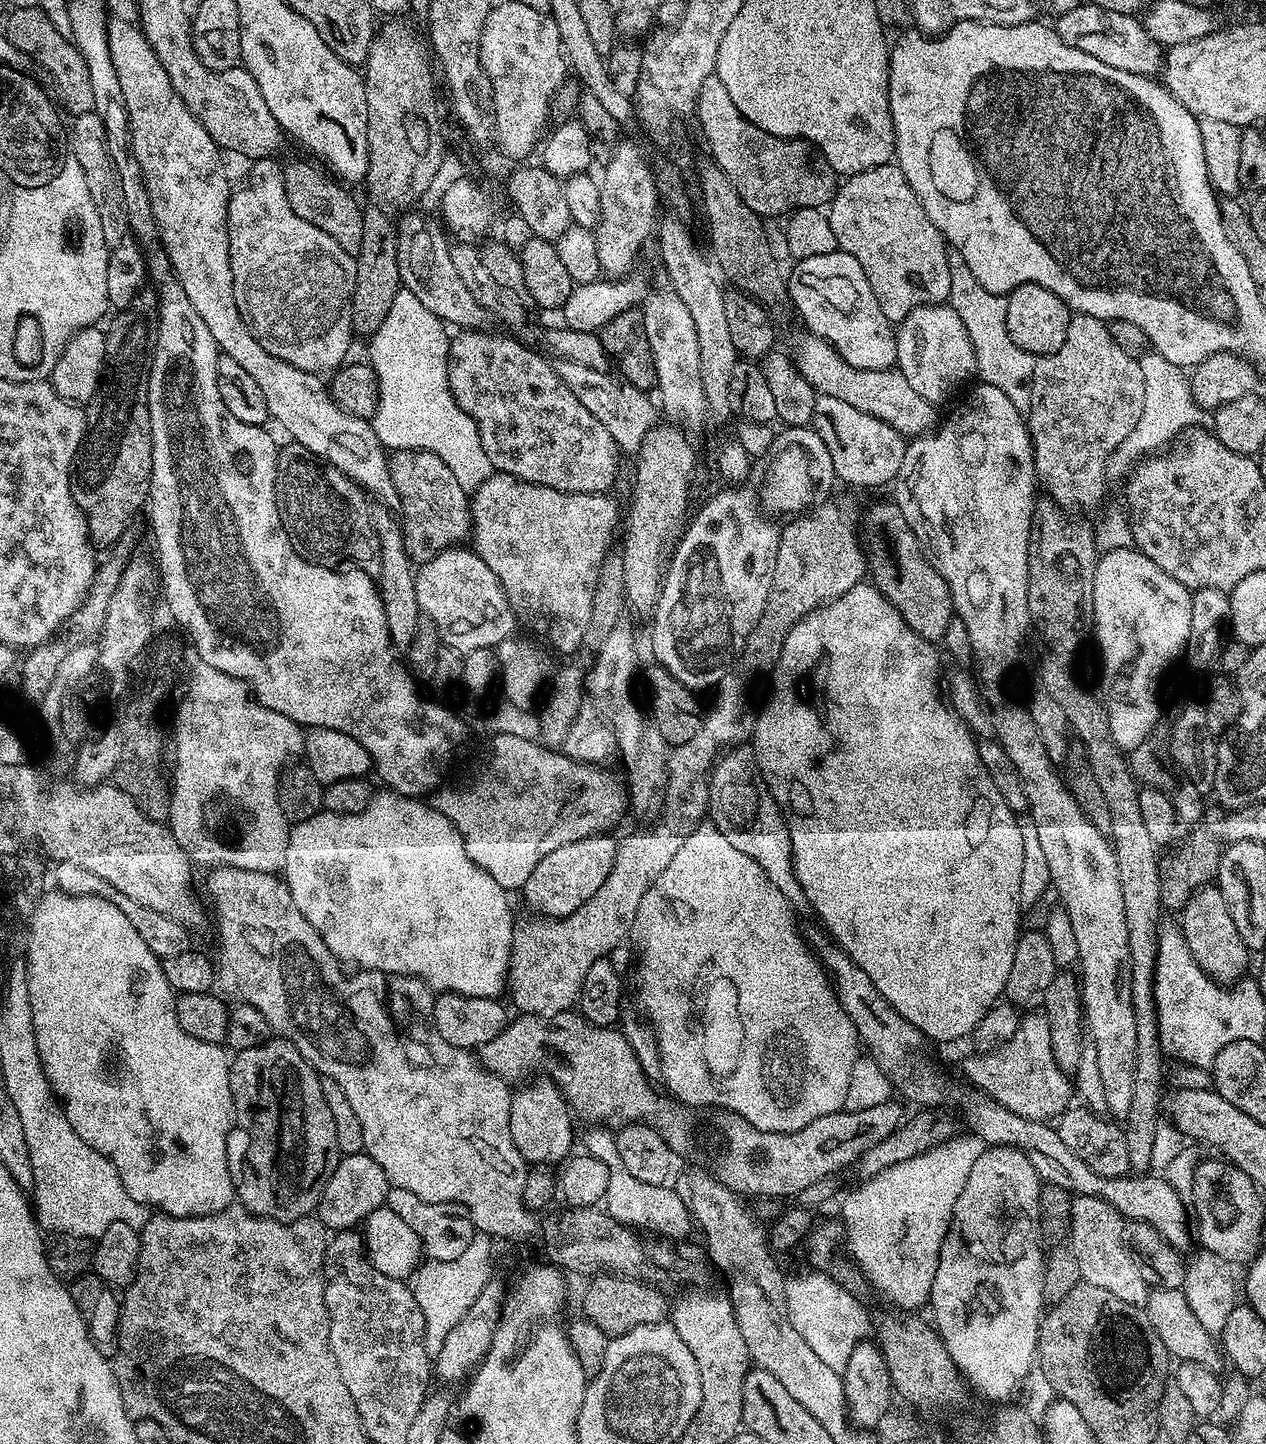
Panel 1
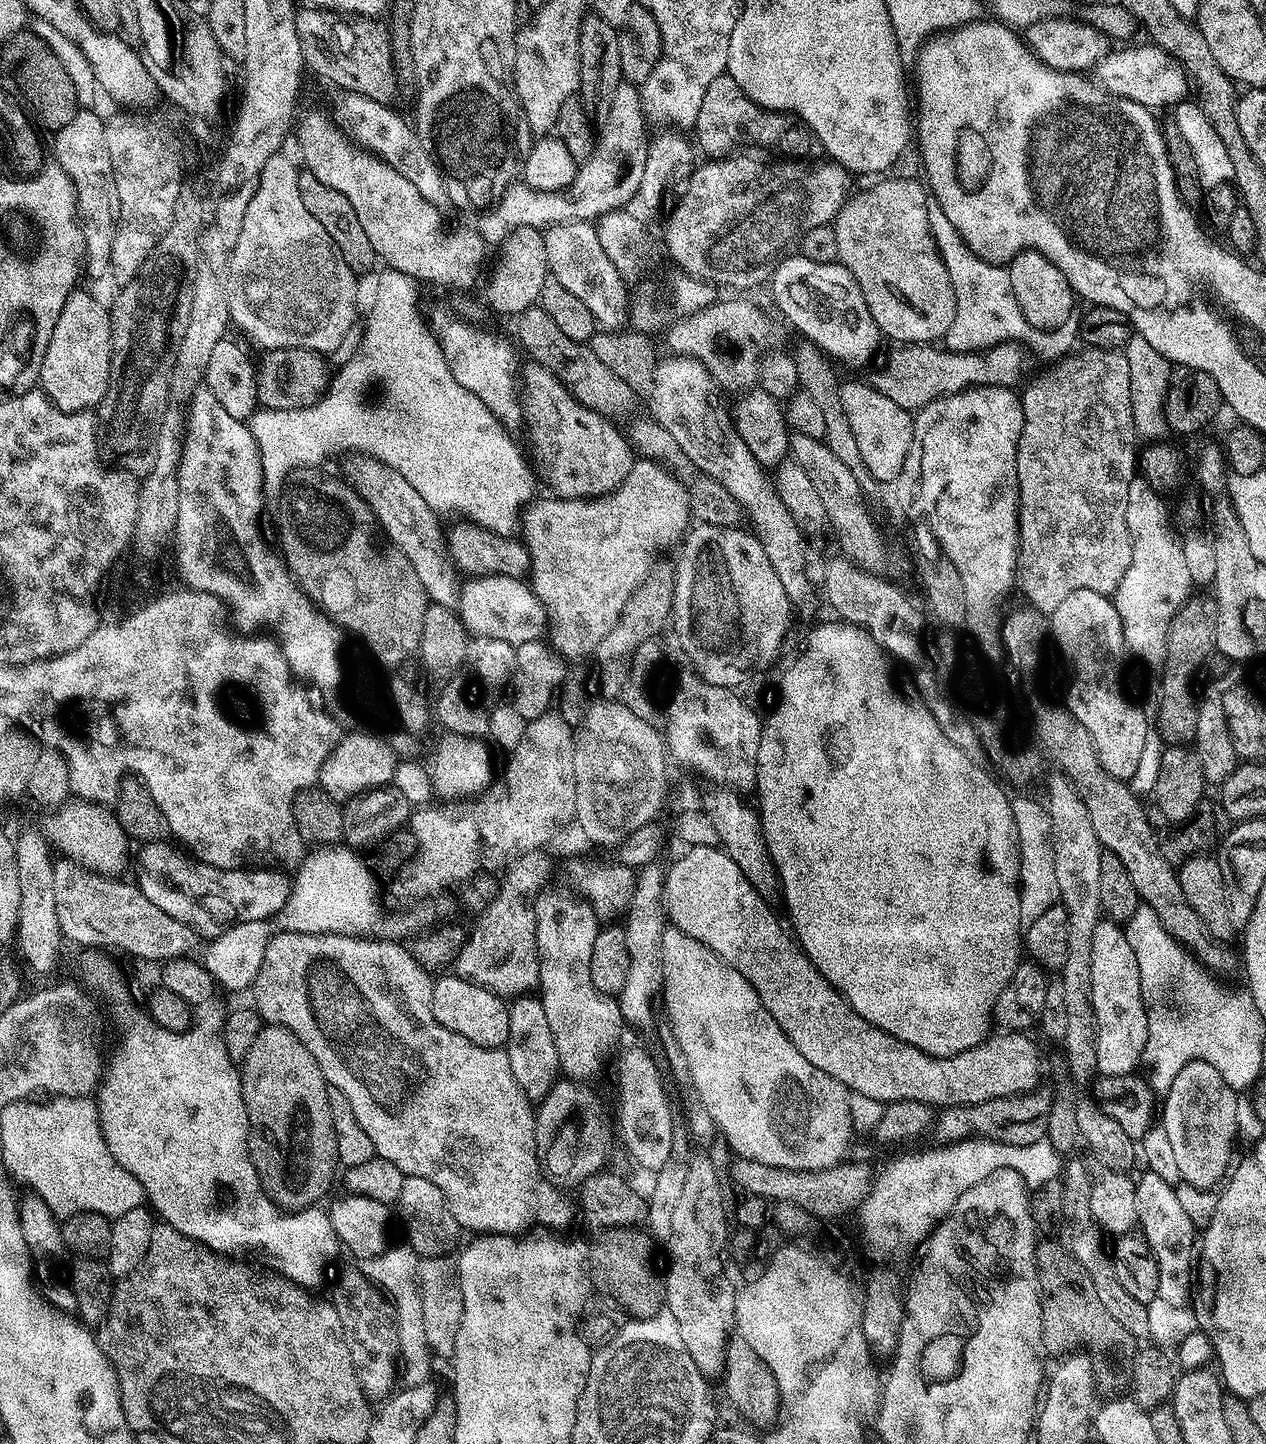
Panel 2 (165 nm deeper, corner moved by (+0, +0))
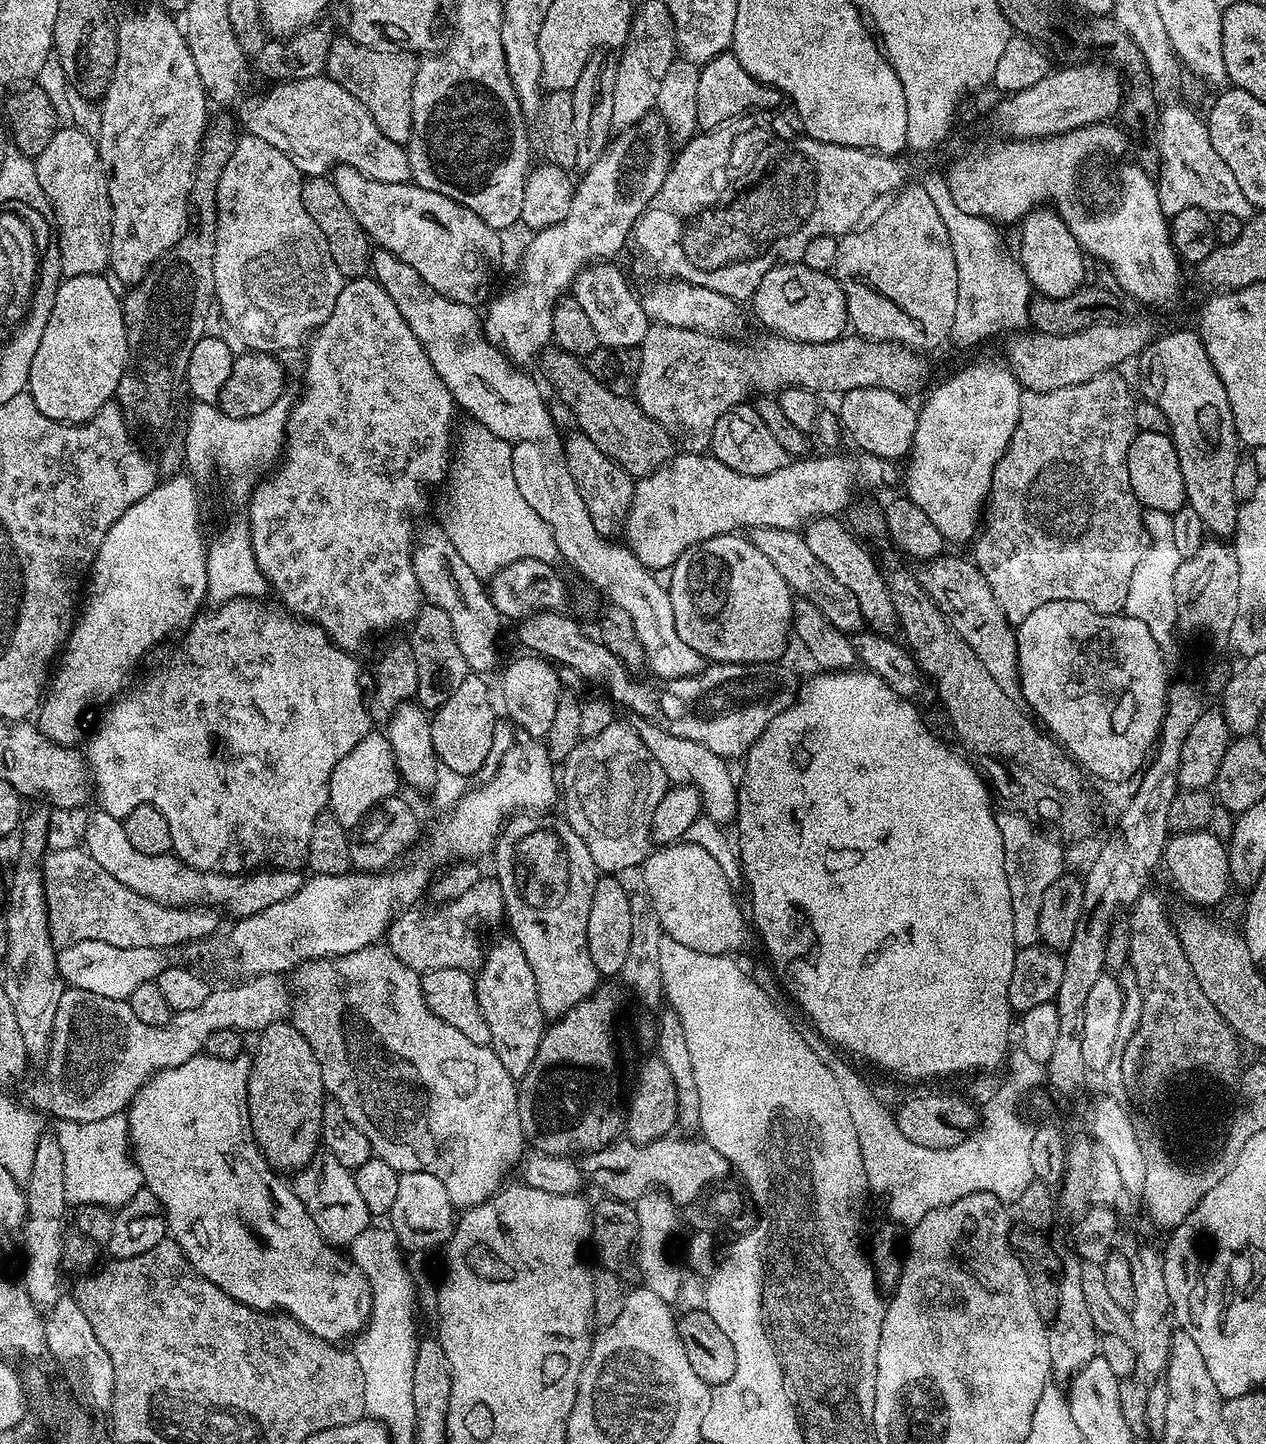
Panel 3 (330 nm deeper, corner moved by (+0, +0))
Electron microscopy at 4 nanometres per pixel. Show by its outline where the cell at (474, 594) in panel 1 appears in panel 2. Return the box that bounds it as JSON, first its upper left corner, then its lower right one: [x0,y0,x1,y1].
[458,576,545,645]

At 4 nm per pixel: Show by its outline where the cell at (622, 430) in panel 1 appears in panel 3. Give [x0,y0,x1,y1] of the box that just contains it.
[750,528,864,634]

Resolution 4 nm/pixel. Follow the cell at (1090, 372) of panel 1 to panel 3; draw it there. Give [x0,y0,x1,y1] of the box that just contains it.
[974,370,1146,626]

